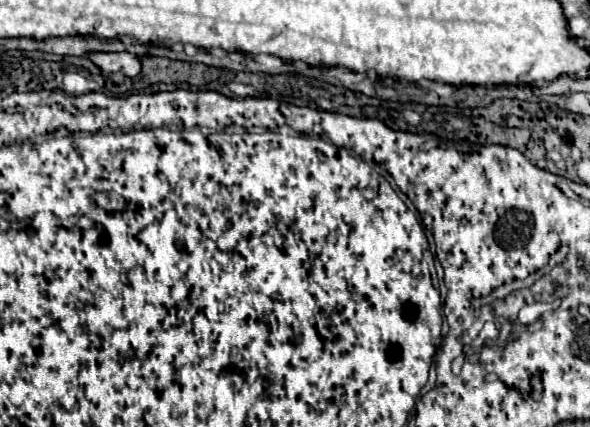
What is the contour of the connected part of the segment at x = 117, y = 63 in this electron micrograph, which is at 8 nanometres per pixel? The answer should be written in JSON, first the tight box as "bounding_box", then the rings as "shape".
{"bounding_box":[88,53,142,77],"shape":[[[92,53],[88,57],[104,73],[120,73],[124,77],[136,77],[142,69],[140,59],[130,53]]]}

